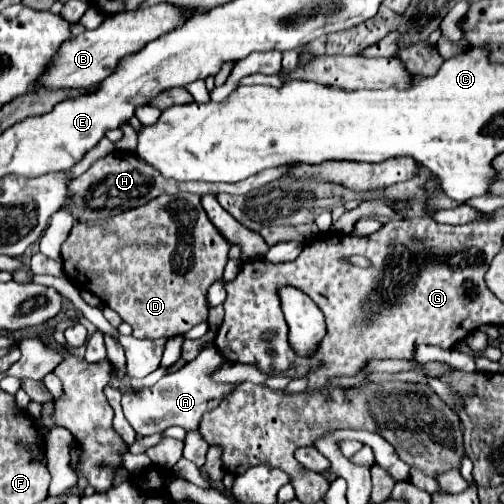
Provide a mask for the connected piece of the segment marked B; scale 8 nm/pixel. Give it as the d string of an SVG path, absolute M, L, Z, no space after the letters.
M154 4L154 6L144 6L134 12L122 12L108 16L96 30L88 30L66 44L58 50L58 56L54 58L56 62L48 68L44 76L38 78L40 84L46 84L50 88L88 88L96 86L102 80L106 80L116 66L120 64L122 58L140 52L148 42L172 32L172 28L178 28L188 20L188 16L196 14L200 10L190 10L190 8L180 8L176 4Z

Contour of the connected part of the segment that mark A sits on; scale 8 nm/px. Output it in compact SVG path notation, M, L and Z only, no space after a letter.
M212 346L202 350L196 360L188 362L176 374L168 374L160 378L154 386L142 388L140 392L124 394L122 408L126 420L136 430L136 434L142 437L162 432L174 425L180 425L182 428L198 428L202 416L210 412L214 406L218 406L218 402L230 392L228 388L232 388L232 392L236 390L236 384L218 384L210 378L224 362L226 362L224 356L220 356L220 352Z

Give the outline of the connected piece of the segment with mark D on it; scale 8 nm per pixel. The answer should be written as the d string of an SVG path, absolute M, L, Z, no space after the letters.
M162 194L158 196L156 200L150 200L148 204L140 206L140 208L132 208L128 212L122 212L120 216L114 216L114 218L108 218L100 224L84 224L84 222L76 222L68 234L68 238L64 240L62 244L62 264L64 264L64 272L68 276L68 280L78 288L78 290L86 290L86 292L92 292L94 296L98 296L100 300L106 302L106 306L110 306L112 310L116 310L124 322L128 322L134 330L132 336L136 338L144 338L144 340L156 340L156 338L172 338L172 336L178 336L178 334L186 334L190 328L194 328L196 324L204 322L208 318L208 306L206 306L206 290L210 284L214 284L222 272L224 272L224 266L228 262L228 250L230 250L230 244L228 240L224 240L218 232L218 228L208 220L204 208L200 206L200 196L196 194L174 194L174 196L168 196L168 194Z

